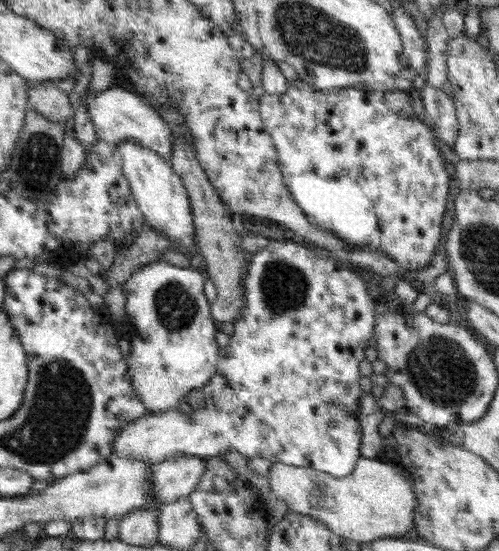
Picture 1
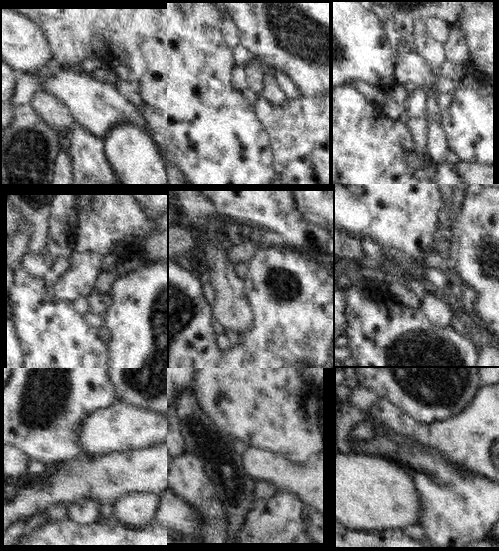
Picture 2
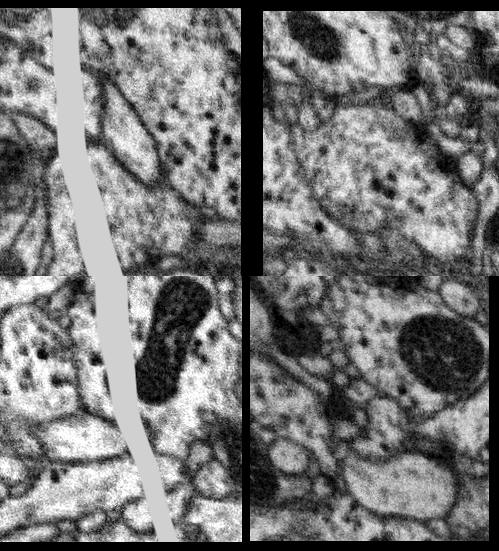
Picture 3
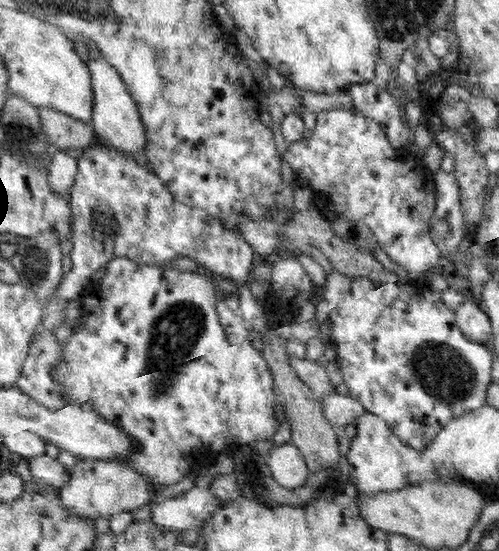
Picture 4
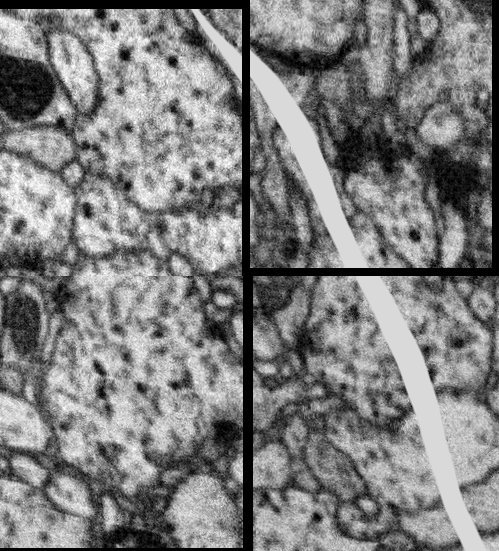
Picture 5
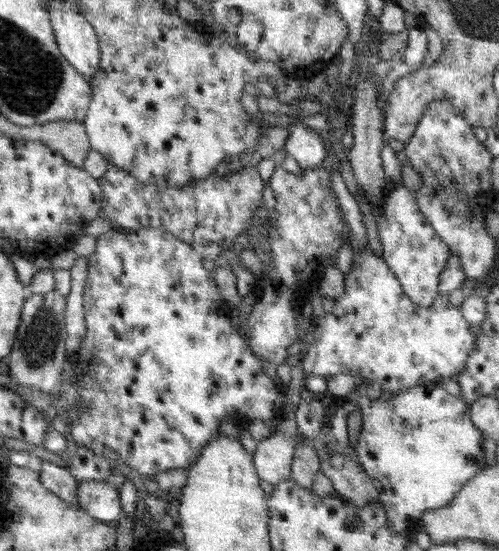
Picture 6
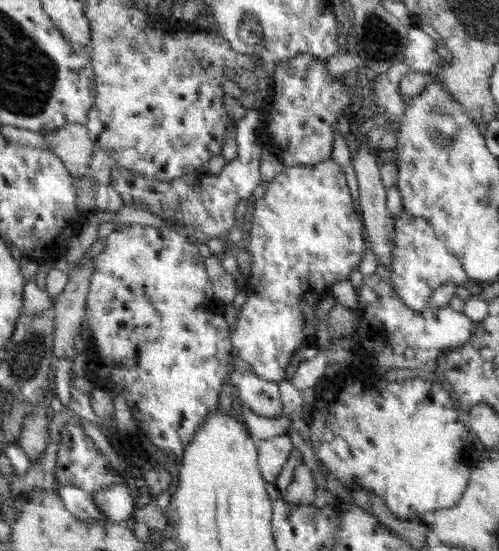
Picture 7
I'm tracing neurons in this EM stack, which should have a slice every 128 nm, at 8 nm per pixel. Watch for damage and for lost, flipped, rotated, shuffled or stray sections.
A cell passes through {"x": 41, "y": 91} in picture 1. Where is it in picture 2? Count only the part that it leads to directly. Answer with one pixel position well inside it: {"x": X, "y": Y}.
{"x": 53, "y": 110}

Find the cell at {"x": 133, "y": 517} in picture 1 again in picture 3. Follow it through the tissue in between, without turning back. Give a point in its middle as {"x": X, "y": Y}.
{"x": 143, "y": 515}

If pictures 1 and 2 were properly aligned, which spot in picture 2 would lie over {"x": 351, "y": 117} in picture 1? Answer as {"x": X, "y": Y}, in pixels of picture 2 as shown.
{"x": 340, "y": 118}

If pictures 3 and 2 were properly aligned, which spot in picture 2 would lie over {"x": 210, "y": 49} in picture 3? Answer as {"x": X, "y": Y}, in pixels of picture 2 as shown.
{"x": 204, "y": 40}

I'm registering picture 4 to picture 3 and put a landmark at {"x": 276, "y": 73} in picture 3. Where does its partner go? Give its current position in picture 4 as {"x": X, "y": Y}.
{"x": 261, "y": 73}

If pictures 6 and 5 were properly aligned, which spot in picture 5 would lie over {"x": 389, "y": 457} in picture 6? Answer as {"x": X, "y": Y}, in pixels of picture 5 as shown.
{"x": 383, "y": 462}

